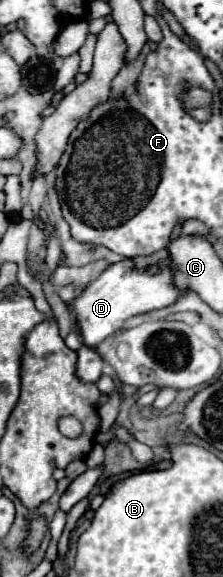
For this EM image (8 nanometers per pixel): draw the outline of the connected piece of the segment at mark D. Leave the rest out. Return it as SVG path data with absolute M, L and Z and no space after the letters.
M123 259L121 263L109 265L97 281L89 283L83 289L83 293L69 303L69 311L75 315L75 319L81 327L83 343L87 347L97 347L101 341L105 341L109 335L113 335L117 329L121 329L129 317L143 315L153 309L163 309L163 307L175 303L177 297L183 295L185 291L177 289L173 285L171 277L173 277L171 267L163 269L157 275L147 275L147 271L139 273L139 271L135 271L131 259Z

